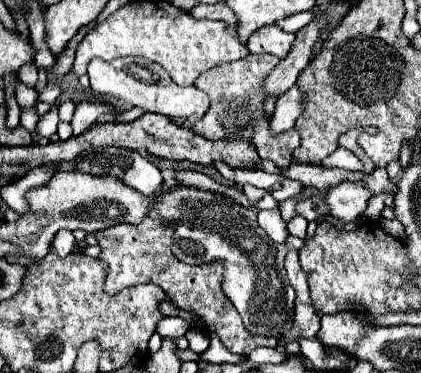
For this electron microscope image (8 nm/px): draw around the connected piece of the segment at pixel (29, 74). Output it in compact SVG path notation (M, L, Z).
M27 64L27 66L23 66L19 72L17 72L17 76L19 76L19 80L23 82L23 84L27 84L27 86L35 86L35 82L37 82L37 66L35 64Z

